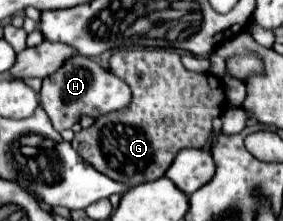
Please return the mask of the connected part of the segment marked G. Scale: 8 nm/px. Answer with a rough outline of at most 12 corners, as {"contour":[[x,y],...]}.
{"contour":[[119,50],[131,104],[71,146],[127,186],[203,148],[225,98],[177,52]]}

